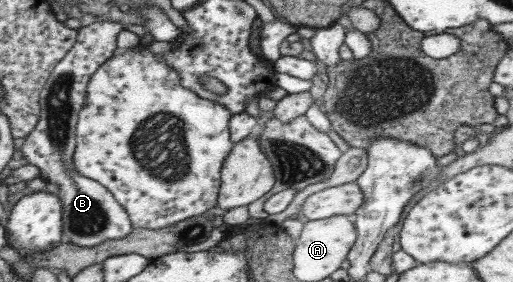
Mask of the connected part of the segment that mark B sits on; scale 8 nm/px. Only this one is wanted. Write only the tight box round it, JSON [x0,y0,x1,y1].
[21,21,132,247]

